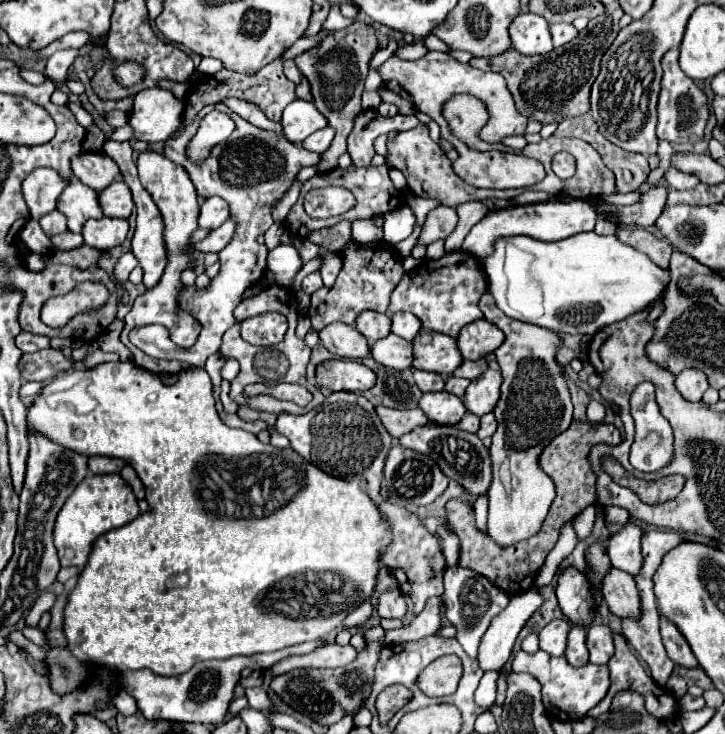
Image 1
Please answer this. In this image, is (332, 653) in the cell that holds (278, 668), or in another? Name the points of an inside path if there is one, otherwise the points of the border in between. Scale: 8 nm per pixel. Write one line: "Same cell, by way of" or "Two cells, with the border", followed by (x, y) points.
Same cell, by way of (305, 661)

